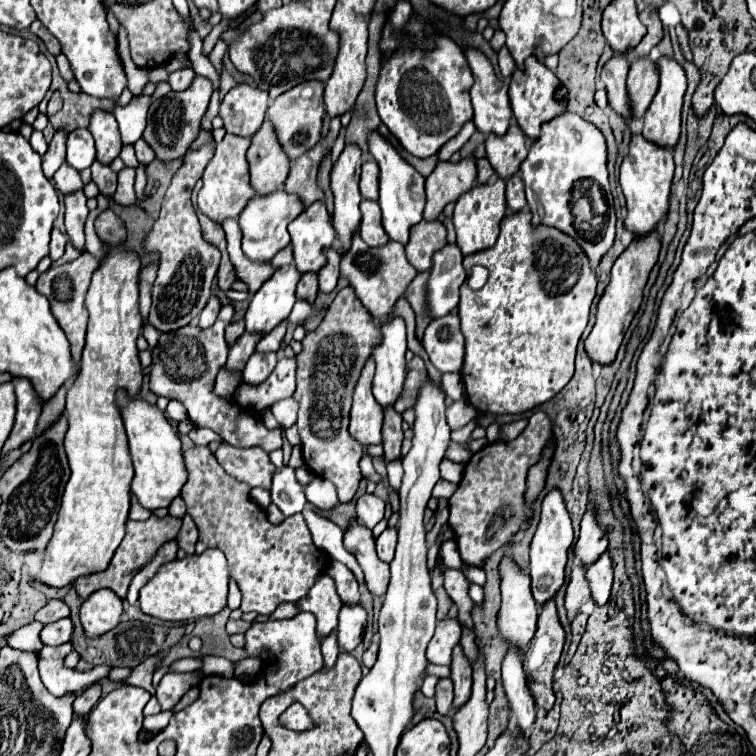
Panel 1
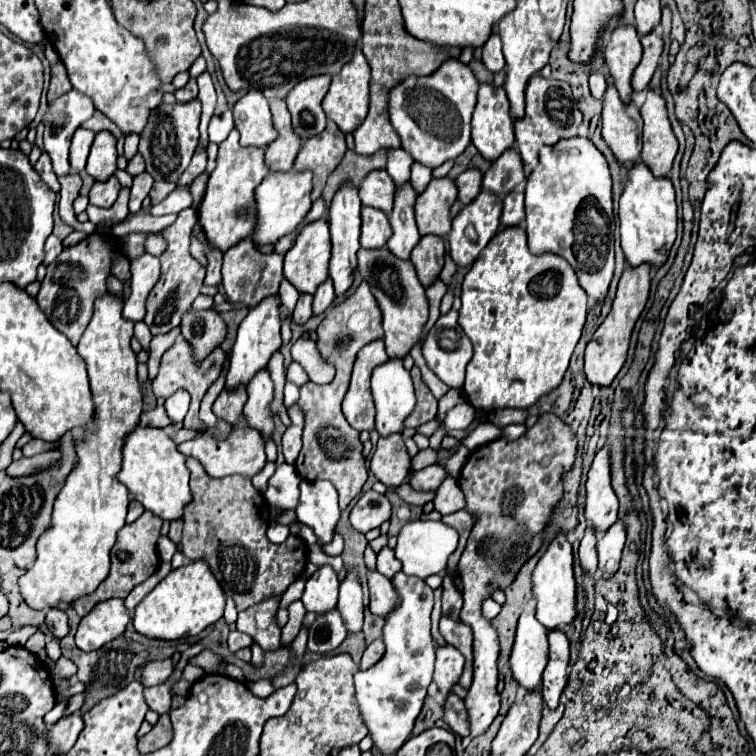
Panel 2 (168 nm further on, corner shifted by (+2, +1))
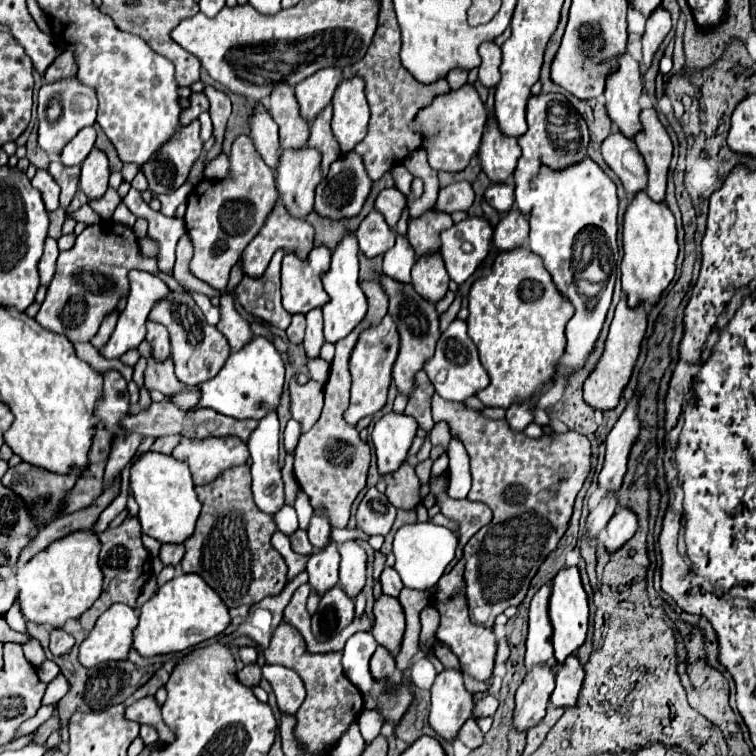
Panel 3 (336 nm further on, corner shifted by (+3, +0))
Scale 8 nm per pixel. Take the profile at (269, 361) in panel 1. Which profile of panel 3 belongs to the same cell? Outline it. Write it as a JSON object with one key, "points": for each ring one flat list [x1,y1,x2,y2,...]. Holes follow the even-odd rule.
{"points":[[274,410,258,420,258,426,252,430,248,438,254,502,266,514,274,514,284,504,284,484,280,476,280,466,278,466,278,438,280,438,280,424,278,424,278,416]]}

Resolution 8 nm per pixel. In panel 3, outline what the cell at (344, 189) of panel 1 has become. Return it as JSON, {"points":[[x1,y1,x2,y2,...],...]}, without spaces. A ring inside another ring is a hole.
{"points":[[346,232,342,240,338,242,338,246,334,248,330,268,328,272,322,274,322,282,330,296,330,302,326,302,322,308,324,310,324,338,334,344,340,338,348,336,366,314,366,296,358,284,358,242,356,242,354,232]]}

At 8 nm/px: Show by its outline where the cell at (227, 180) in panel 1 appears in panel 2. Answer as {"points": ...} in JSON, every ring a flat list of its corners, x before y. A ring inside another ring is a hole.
{"points":[[233,129,219,145,217,167,209,175,203,201,197,207,199,225,213,249,225,253,235,247,235,243,251,237,251,231,255,231,255,187,267,173,269,167,265,165,265,151,257,147,241,147,239,131]]}

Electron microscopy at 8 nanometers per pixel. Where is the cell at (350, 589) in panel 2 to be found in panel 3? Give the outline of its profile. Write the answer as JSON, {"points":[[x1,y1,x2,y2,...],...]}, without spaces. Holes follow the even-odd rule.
{"points":[[350,540,340,546,340,582,338,586,346,592,348,598,356,598,366,582,366,552,364,548]]}

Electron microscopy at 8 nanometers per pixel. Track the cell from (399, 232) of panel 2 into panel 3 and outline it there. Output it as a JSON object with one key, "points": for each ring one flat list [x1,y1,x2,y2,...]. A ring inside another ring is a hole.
{"points":[[398,234,396,244,384,252,384,274,398,282,410,282,410,270,416,262,414,248,408,242,408,236]]}

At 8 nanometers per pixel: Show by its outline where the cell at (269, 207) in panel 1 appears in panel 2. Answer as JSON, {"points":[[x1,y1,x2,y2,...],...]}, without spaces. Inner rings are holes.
{"points":[[271,171,261,185,257,187,255,195,257,195,257,227,253,231,253,241,255,243,275,243,279,241,283,235,293,233,297,229,297,225,305,219,305,215,311,209,311,171]]}

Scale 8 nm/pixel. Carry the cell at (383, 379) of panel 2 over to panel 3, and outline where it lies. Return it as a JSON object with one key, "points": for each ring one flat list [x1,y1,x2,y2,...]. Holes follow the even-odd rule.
{"points":[[404,412,384,414,372,430,372,442,376,448,380,474,394,472,404,460,416,434,416,420]]}

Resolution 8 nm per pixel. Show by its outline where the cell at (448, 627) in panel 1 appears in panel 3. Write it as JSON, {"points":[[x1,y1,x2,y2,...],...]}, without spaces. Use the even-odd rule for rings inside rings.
{"points":[[446,668,436,676,432,686,430,726,446,740,456,738,458,728,470,718,472,696,464,688,462,672]]}

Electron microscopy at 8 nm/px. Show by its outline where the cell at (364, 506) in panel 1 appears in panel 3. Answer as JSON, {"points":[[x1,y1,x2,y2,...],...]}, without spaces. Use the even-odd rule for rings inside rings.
{"points":[[368,488,356,510,358,528,368,536,372,534,386,536,392,528,394,518,396,518,396,508,390,504,390,500,376,488]]}

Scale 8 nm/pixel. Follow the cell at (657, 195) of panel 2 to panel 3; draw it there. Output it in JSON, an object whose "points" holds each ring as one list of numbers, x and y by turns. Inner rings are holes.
{"points":[[644,190,636,192,624,212,622,224,622,250,624,258,620,264,622,270,622,290,628,296,628,304,636,306,638,302,656,304,660,294,672,282,676,272,676,256,678,256,678,242,676,242,676,224,674,214,670,212,666,202,654,202,648,198]]}

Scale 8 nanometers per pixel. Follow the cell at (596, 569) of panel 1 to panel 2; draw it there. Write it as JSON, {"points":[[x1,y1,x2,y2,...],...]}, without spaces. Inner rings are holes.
{"points":[[619,519,615,525,611,525,599,537,599,543,597,543,601,577,607,579,619,569,619,559,621,559,623,545,625,545,625,523]]}

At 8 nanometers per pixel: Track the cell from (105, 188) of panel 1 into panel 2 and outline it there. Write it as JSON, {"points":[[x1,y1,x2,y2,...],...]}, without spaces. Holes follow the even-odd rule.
{"points":[[109,177,105,183,95,183,91,193,89,193,89,203,97,205,97,207,111,207,117,199,121,191,121,185,117,181,117,177]]}

